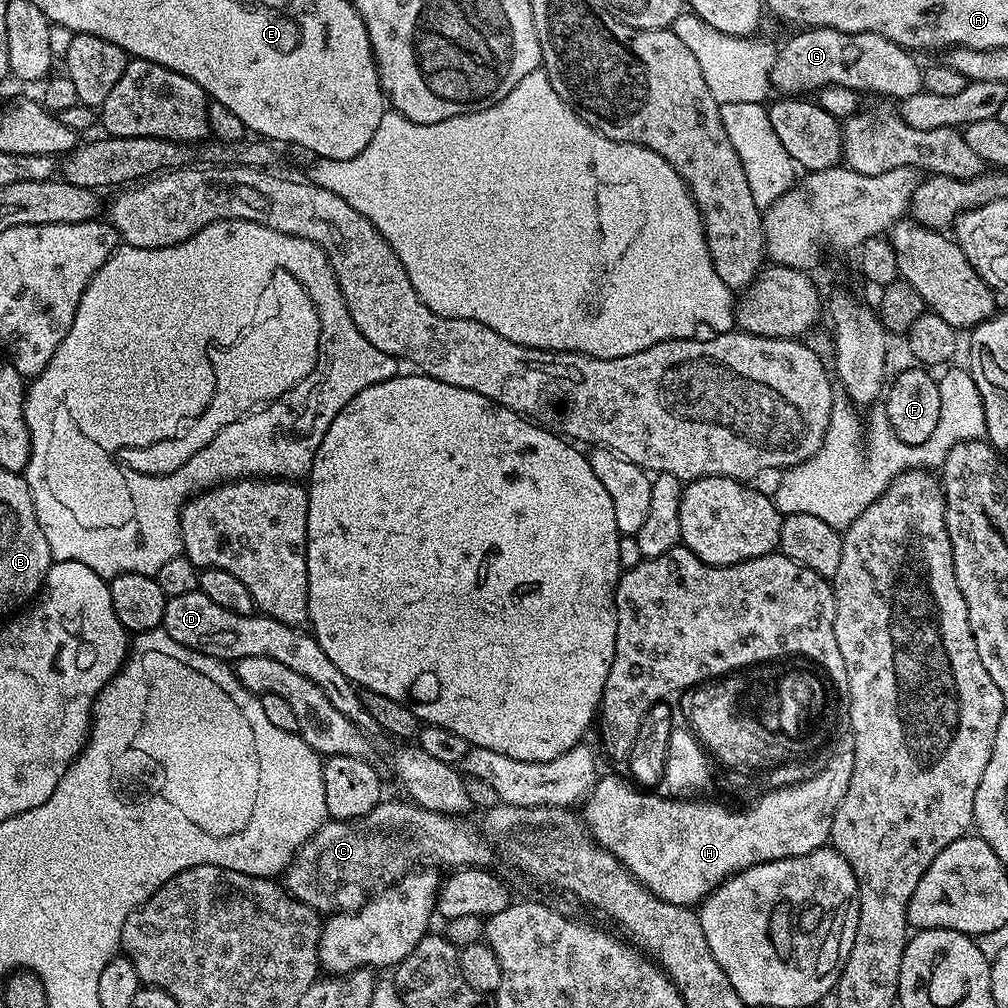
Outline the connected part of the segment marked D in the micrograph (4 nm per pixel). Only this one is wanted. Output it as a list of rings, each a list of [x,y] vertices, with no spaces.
[[[199,590],[168,597],[162,630],[170,634],[174,642],[195,652],[213,656],[215,660],[235,662],[255,656],[274,658],[274,662],[282,662],[282,666],[290,666],[290,670],[310,678],[310,682],[317,684],[326,698],[330,698],[330,702],[334,702],[334,706],[342,710],[342,714],[346,714],[346,718],[361,726],[369,723],[368,712],[360,700],[357,685],[348,680],[346,674],[342,674],[342,670],[338,670],[338,666],[330,662],[330,658],[326,658],[326,650],[318,646],[311,631],[291,628],[272,616],[243,616],[231,612],[218,606],[218,602],[210,602],[210,598],[206,598],[206,594]]]

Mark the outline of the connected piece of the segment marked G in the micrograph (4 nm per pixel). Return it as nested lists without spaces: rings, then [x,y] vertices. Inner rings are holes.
[[[810,28],[807,30],[797,31],[797,36],[792,36],[783,45],[779,45],[776,53],[776,61],[773,64],[771,87],[780,94],[816,94],[822,88],[830,88],[832,86],[840,86],[852,89],[854,92],[867,94],[867,92],[877,92],[880,96],[893,96],[896,102],[910,98],[911,95],[918,94],[922,91],[924,86],[924,74],[922,71],[922,64],[915,60],[913,53],[902,47],[901,44],[890,42],[886,38],[882,38],[882,34],[874,34],[873,32],[839,32],[833,28]]]

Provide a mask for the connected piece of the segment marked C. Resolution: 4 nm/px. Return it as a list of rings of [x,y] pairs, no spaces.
[[[402,798],[402,800],[387,800],[388,799],[385,799],[383,802],[377,804],[376,808],[367,812],[365,816],[359,816],[353,820],[329,819],[325,824],[323,824],[321,828],[318,829],[317,832],[313,834],[300,849],[298,849],[296,856],[292,861],[290,861],[288,867],[285,868],[282,873],[282,884],[288,895],[293,896],[293,898],[298,902],[302,902],[306,906],[310,906],[320,914],[357,912],[365,903],[367,903],[373,893],[377,890],[383,889],[385,886],[391,885],[393,882],[400,880],[400,878],[413,867],[411,864],[414,863],[419,856],[433,856],[436,860],[445,860],[446,863],[452,864],[451,866],[468,866],[473,863],[472,856],[479,854],[480,840],[478,837],[472,836],[471,819],[461,818],[458,816],[447,816],[441,812],[419,808],[415,803],[409,802],[404,798]]]

